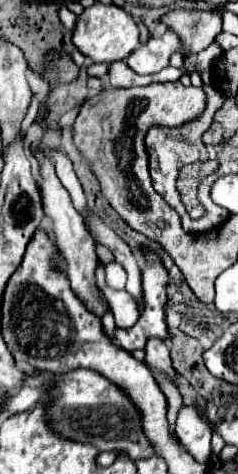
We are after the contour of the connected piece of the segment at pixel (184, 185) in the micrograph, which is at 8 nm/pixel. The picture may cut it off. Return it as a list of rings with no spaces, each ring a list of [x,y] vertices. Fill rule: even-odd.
[[[208,160],[197,162],[197,164],[189,164],[183,166],[179,172],[179,180],[177,180],[177,188],[181,192],[181,198],[189,210],[189,214],[193,218],[201,218],[205,216],[205,208],[201,206],[201,202],[197,200],[197,188],[201,184],[201,180],[218,168],[218,161]]]

